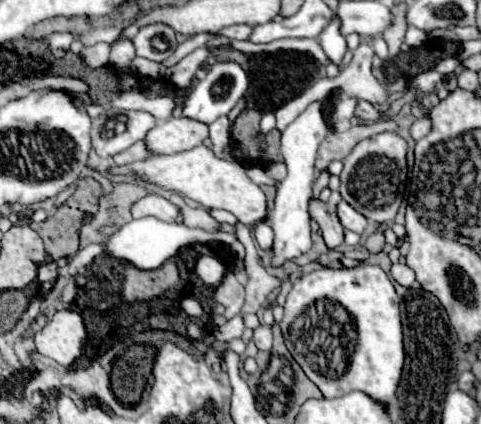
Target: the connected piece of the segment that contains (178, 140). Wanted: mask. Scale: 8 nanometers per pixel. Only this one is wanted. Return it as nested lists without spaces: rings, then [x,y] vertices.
[[[170,117],[158,121],[158,125],[148,133],[146,143],[158,155],[182,153],[186,149],[198,147],[208,139],[208,125],[190,117]]]

